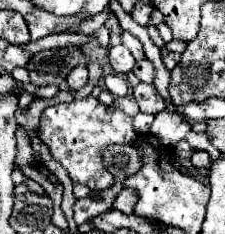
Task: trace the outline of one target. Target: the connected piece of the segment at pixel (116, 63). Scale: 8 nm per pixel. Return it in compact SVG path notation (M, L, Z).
M116 45L110 47L110 67L116 75L126 75L134 69L136 59L132 57L132 53L124 47L124 45Z

